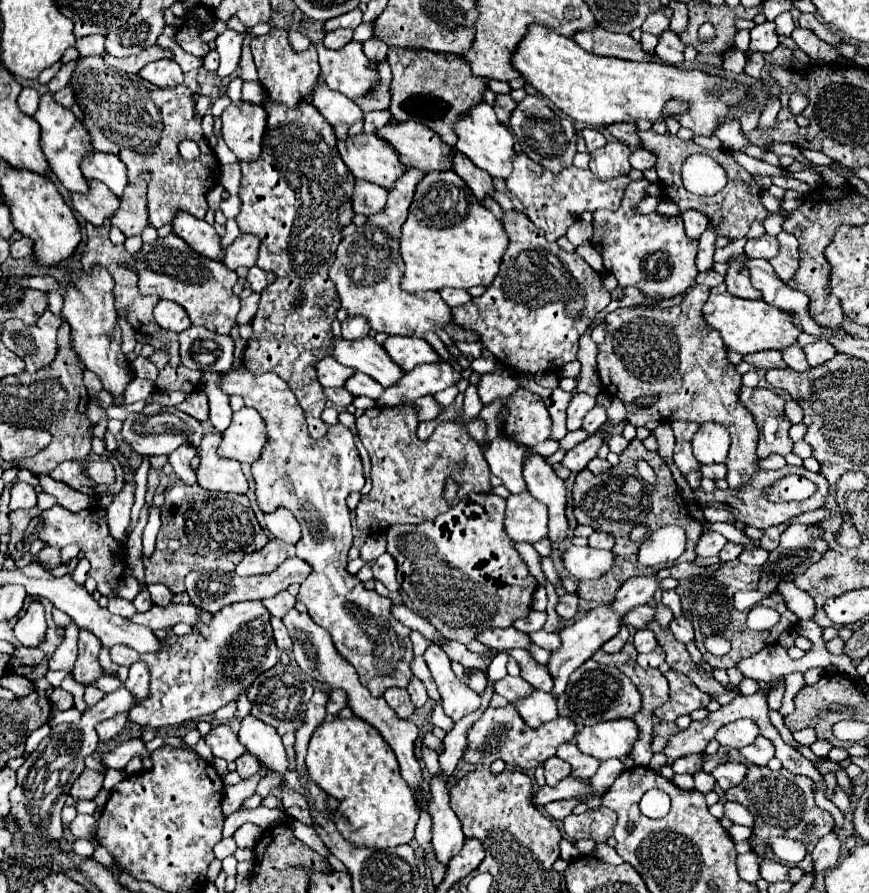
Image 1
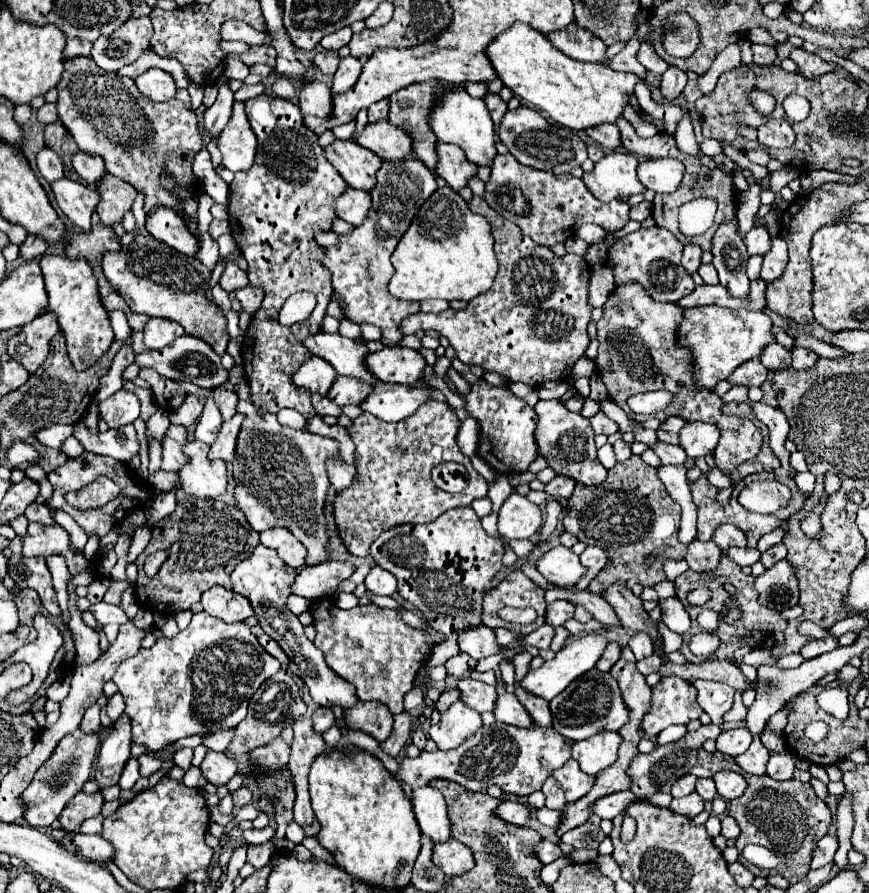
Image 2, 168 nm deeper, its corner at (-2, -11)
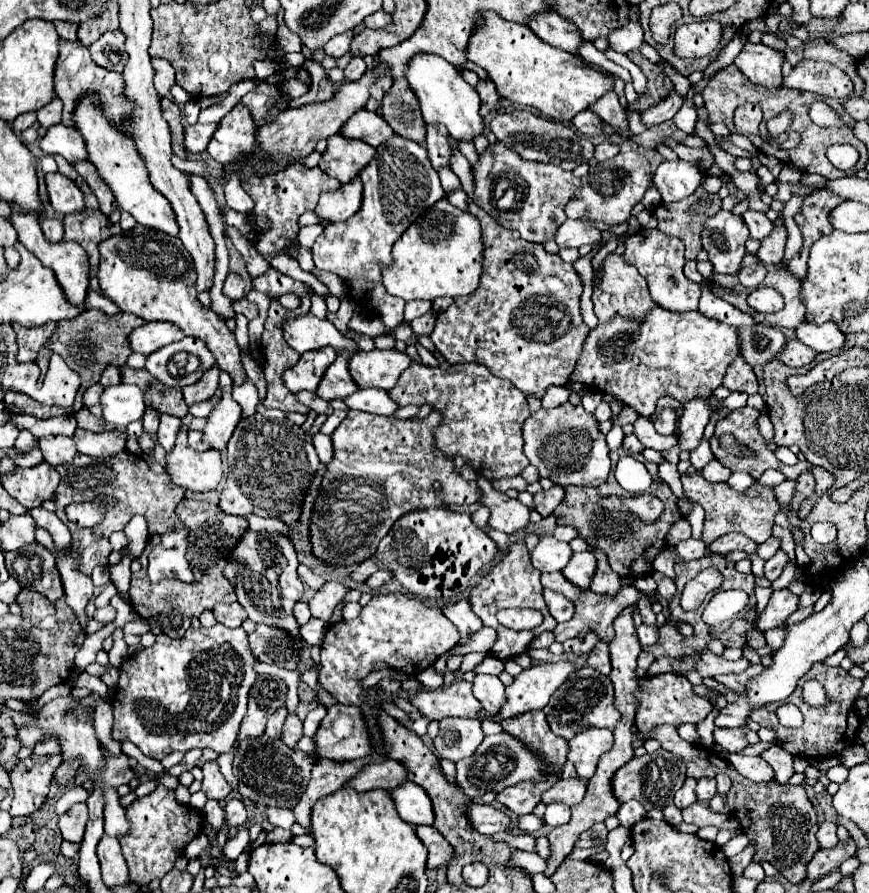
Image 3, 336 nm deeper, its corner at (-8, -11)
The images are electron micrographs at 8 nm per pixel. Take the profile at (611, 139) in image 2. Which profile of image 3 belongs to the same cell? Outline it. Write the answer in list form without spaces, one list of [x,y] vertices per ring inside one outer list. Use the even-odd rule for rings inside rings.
[[[585,109],[583,113],[577,113],[577,115],[571,119],[571,123],[573,123],[583,135],[587,135],[587,137],[601,133],[601,119],[599,119],[595,113],[591,113],[589,109]]]

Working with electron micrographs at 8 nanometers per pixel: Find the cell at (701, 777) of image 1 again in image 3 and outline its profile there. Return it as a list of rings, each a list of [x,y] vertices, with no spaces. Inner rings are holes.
[[[701,777],[701,779],[697,779],[697,787],[695,787],[697,801],[709,801],[715,793],[717,793],[715,779],[711,779],[711,777]]]

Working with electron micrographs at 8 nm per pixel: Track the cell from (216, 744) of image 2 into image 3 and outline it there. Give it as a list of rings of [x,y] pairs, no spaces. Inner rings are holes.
[[[193,749],[193,751],[185,753],[183,761],[171,767],[167,773],[171,776],[179,777],[183,771],[191,771],[193,767],[201,767],[207,761],[215,761],[215,759],[217,759],[217,753],[211,751],[211,749]]]

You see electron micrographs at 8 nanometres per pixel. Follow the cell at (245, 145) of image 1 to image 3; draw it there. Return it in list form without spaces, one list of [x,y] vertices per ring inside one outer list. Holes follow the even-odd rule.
[[[237,103],[219,123],[217,131],[211,135],[211,141],[207,145],[207,153],[219,161],[235,161],[243,149],[251,147],[251,141],[255,141],[255,129],[257,123],[253,121],[249,109],[245,103]]]

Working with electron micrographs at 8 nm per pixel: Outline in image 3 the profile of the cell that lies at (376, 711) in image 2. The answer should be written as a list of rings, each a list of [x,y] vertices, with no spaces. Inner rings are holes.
[[[331,705],[323,717],[315,741],[315,757],[331,759],[335,763],[347,763],[371,753],[365,719],[359,707]]]

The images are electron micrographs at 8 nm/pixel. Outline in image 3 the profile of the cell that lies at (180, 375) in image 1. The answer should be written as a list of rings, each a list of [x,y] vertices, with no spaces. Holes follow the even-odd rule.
[[[121,365],[119,371],[121,371],[121,383],[137,385],[145,393],[145,403],[151,405],[153,409],[175,417],[183,417],[187,413],[181,389],[167,389],[165,385],[159,385],[147,373],[147,369],[131,369],[129,365]]]

